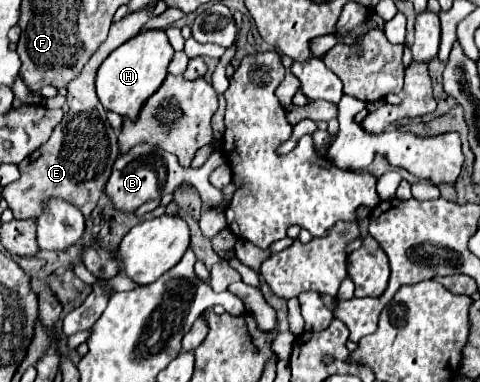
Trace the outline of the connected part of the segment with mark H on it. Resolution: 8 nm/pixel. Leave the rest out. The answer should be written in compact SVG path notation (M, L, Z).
M148 29L122 43L104 59L104 63L98 69L96 93L100 103L122 117L134 119L138 115L138 109L142 107L142 101L146 101L146 97L150 97L162 85L164 77L168 75L166 69L172 57L174 49L170 45L168 35L162 29Z

